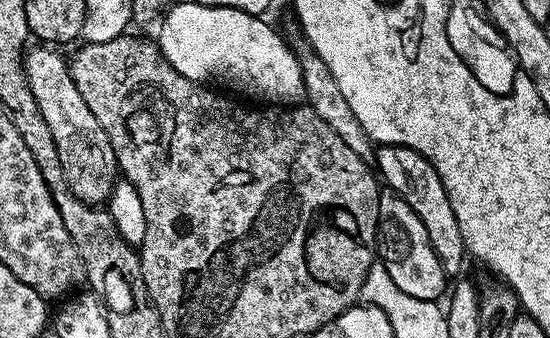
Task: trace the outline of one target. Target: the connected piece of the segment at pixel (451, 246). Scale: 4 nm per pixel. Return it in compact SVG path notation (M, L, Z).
M402 145L377 146L374 151L374 163L378 168L379 178L385 184L388 182L393 192L403 195L406 205L410 205L410 209L418 213L418 221L426 225L430 245L434 245L434 253L438 253L438 261L442 261L445 276L452 277L458 274L464 267L464 259L466 260L462 229L458 229L454 208L450 206L450 197L446 197L446 189L442 189L442 181L434 165L430 165L430 161L422 157L422 153Z

